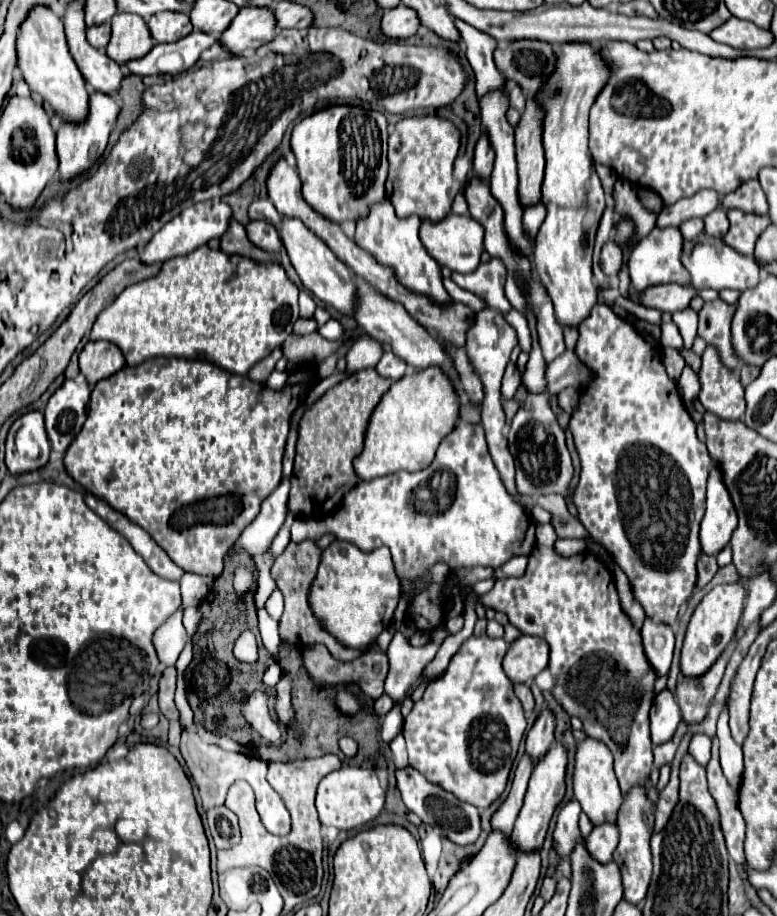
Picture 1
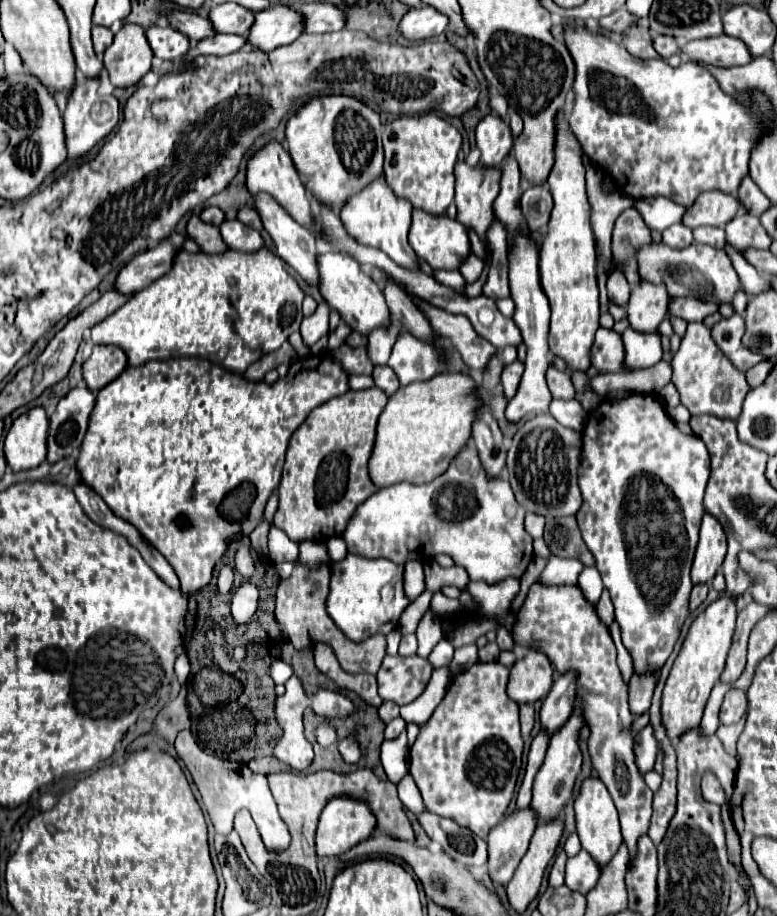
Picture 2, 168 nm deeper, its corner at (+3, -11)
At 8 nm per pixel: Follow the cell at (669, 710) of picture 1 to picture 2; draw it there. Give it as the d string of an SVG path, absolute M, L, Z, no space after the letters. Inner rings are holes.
M649 725L635 735L633 751L635 751L635 765L637 765L639 773L645 775L647 771L651 771L659 751L657 751L657 741L653 737L653 729Z

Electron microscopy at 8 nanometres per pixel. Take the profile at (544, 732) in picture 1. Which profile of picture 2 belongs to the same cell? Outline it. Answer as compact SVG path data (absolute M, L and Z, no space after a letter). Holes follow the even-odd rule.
M567 671L567 673L559 675L555 679L547 699L543 701L543 707L539 713L541 725L545 731L553 733L569 719L573 705L575 705L575 695L577 695L577 673Z

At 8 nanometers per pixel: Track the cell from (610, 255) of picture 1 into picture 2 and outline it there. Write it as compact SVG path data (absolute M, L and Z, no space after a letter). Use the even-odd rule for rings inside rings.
M615 271L613 275L609 275L607 279L607 293L609 293L609 301L623 307L627 305L629 301L629 295L631 295L631 287L625 279L625 275L621 271Z

